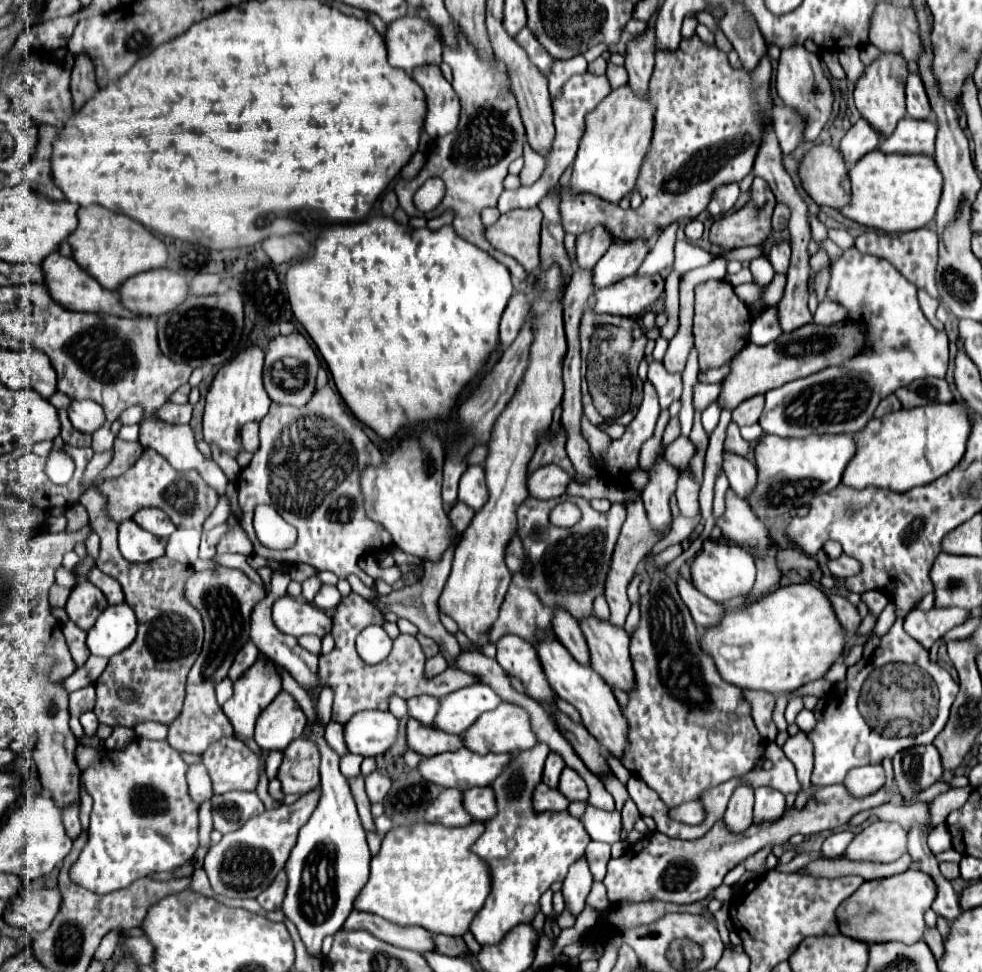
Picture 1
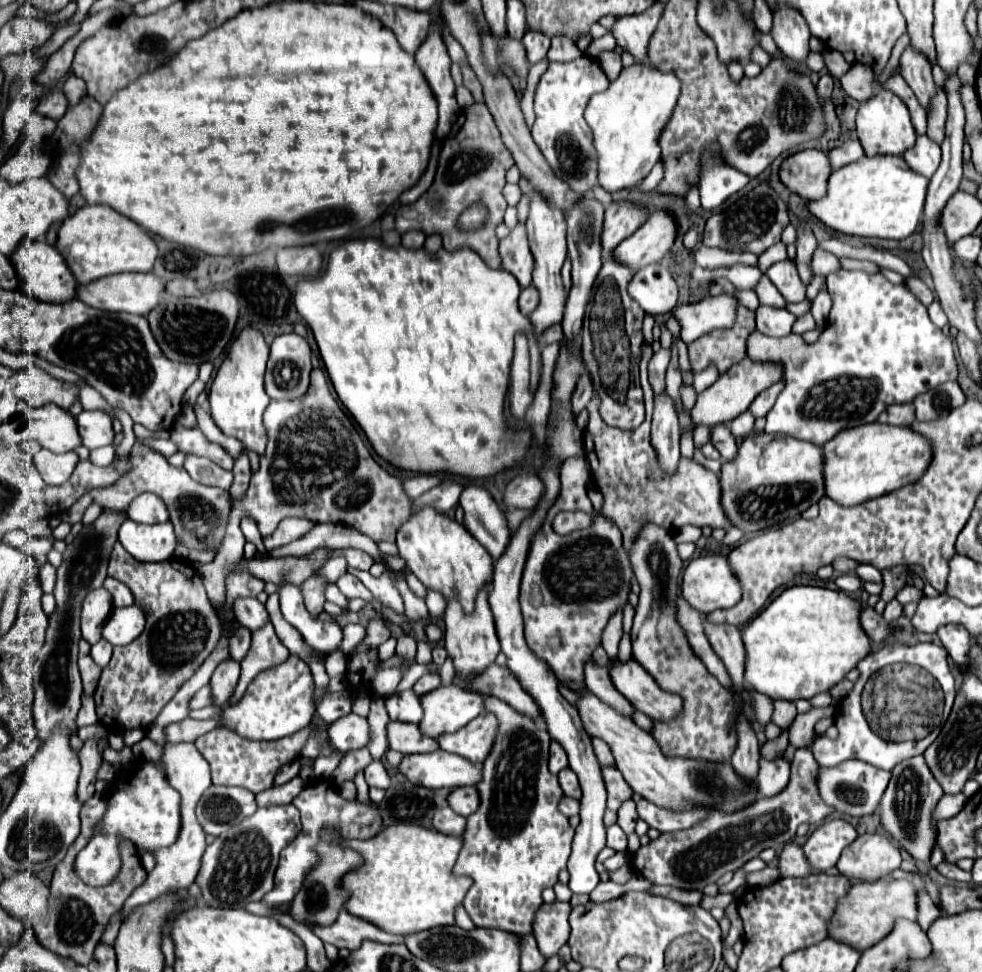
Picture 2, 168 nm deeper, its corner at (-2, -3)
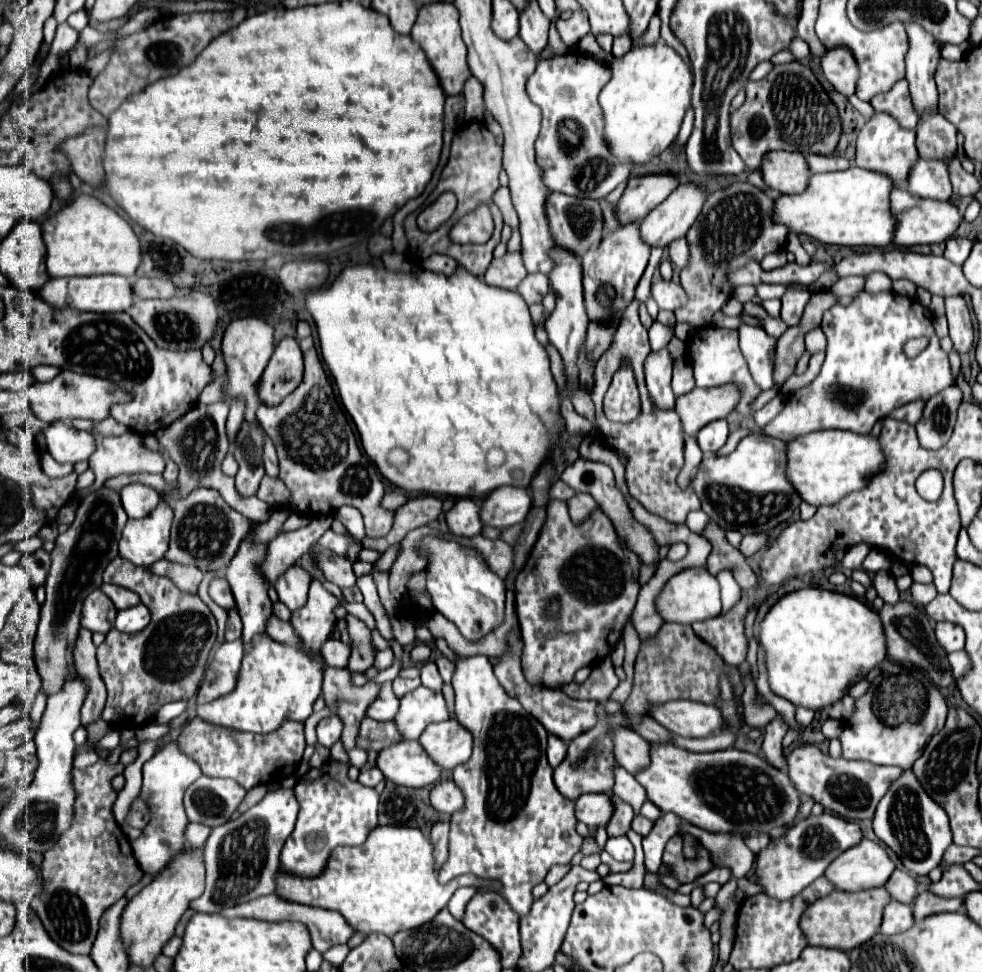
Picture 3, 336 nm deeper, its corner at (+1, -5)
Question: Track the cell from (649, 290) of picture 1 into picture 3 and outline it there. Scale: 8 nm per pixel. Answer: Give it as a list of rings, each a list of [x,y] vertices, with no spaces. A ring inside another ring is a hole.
[[[655,280],[651,286],[651,298],[659,304],[661,310],[677,310],[687,302],[687,296],[681,288],[681,284],[667,282],[667,280]]]

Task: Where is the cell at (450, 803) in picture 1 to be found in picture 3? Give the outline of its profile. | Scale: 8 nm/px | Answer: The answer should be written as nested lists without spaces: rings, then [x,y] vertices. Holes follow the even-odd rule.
[[[437,822],[433,826],[431,842],[435,846],[435,868],[441,868],[449,854],[449,822]]]

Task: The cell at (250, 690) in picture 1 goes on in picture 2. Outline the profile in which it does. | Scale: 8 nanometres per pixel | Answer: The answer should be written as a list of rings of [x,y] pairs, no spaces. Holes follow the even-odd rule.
[[[266,622],[262,628],[254,630],[250,650],[244,656],[244,660],[240,662],[242,664],[242,674],[240,674],[240,682],[236,686],[236,692],[234,692],[232,700],[230,700],[230,704],[234,704],[246,692],[246,686],[248,686],[248,682],[254,680],[254,674],[284,662],[288,656],[290,656],[290,652],[278,640],[272,622]]]

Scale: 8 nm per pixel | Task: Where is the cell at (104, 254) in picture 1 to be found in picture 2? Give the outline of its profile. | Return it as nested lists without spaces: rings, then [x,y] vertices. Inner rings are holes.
[[[86,204],[68,216],[58,230],[56,248],[64,262],[68,262],[78,284],[88,284],[118,272],[150,272],[158,256],[154,240],[136,222],[118,214],[108,204]]]

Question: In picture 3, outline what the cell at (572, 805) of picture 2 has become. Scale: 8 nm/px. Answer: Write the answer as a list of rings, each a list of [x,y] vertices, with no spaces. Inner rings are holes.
[[[583,794],[575,800],[575,816],[579,822],[585,822],[587,826],[593,826],[597,828],[599,824],[607,824],[613,816],[613,806],[611,806],[611,800],[607,794]]]

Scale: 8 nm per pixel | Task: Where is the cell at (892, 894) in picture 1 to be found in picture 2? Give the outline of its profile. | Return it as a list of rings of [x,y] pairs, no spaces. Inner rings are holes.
[[[878,880],[878,882],[852,882],[846,896],[838,898],[836,910],[830,918],[828,938],[848,944],[858,952],[880,942],[890,934],[896,918],[916,920],[916,890],[906,880]]]

